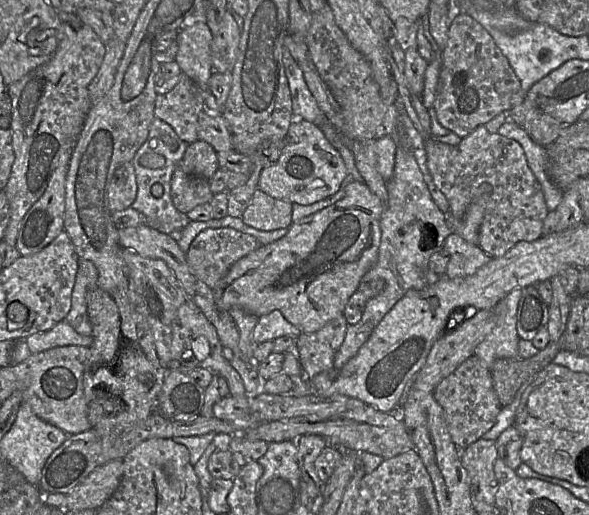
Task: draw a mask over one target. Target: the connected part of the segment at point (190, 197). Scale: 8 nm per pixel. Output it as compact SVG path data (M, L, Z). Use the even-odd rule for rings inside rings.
M181 166L176 167L171 179L171 198L179 212L187 214L198 205L211 202L213 196L209 179L189 175Z

